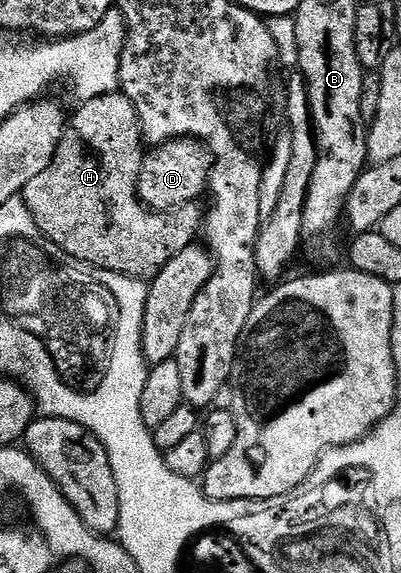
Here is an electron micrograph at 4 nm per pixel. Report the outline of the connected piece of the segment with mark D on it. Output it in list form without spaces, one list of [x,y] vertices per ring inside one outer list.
[[[179,138],[177,140],[167,140],[166,143],[157,145],[151,154],[143,155],[140,174],[138,175],[138,197],[142,199],[147,208],[156,212],[173,212],[183,208],[186,204],[195,203],[201,192],[205,193],[210,180],[210,170],[212,166],[211,156],[204,156],[206,145],[201,140],[193,138]]]

